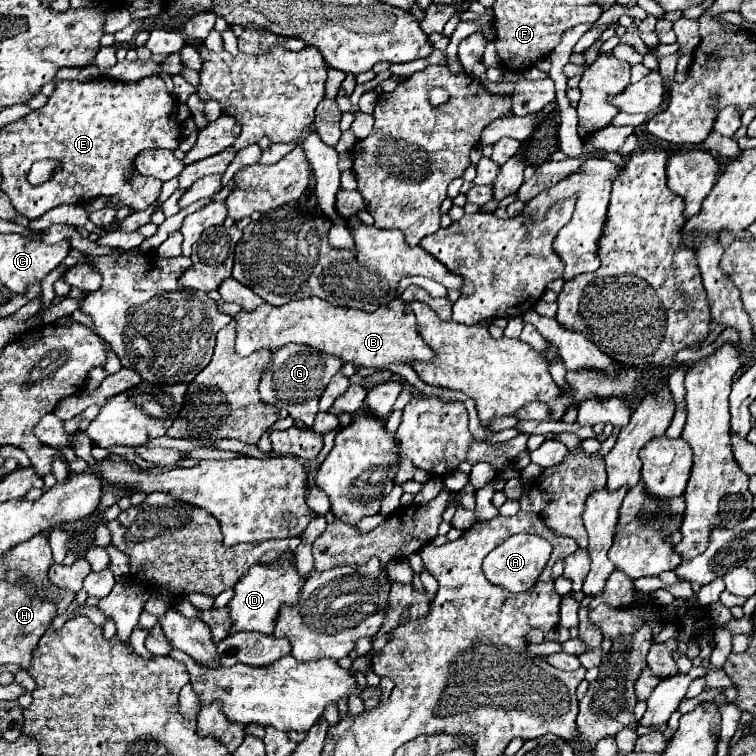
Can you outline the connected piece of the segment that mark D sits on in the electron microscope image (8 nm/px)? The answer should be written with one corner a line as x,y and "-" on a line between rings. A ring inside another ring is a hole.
284,557
276,569
268,565
252,565
252,569
248,569
248,573
234,585
234,597
228,601
228,611
232,619
232,627
228,633
232,635
238,631
258,631
270,635
274,631
280,605
294,605
304,581
306,579
298,575
296,567
288,563
288,557

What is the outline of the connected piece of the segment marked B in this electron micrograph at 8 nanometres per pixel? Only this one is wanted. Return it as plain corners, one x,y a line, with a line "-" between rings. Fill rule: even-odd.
316,297
296,299
280,307
262,303
256,311
240,311
236,315
236,321
238,355
252,355
258,349
272,351
288,343
302,343
318,349
320,353
332,353
344,363
372,369
416,361
428,363
432,361
432,357
436,357
436,353
428,349
426,341
420,337
416,317
406,311
406,303
400,297
396,297
388,305
380,305
380,309
372,313
328,305
328,301

